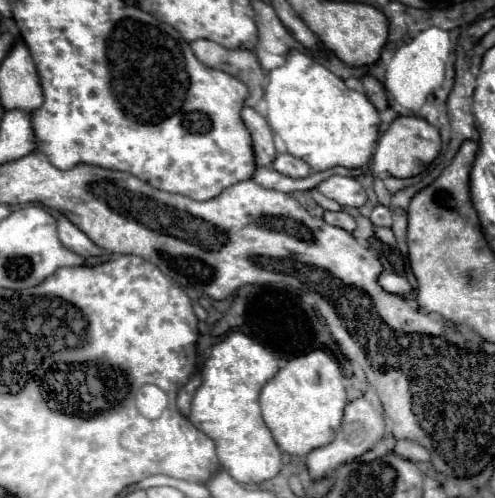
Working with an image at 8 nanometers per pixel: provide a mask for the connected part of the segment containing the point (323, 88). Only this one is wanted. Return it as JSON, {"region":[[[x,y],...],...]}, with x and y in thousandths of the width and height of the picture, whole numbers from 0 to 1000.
{"region":[[[598,98],[582,102],[570,135],[541,147],[533,183],[541,247],[578,287],[586,311],[614,319],[630,343],[659,343],[671,335],[739,335],[764,283],[768,231],[735,187],[703,179],[667,139]]]}

